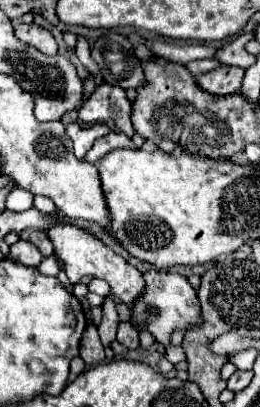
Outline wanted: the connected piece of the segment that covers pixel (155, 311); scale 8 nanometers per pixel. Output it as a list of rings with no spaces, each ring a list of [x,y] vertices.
[[[150,269],[148,273],[144,273],[144,291],[134,301],[130,311],[132,311],[134,325],[138,329],[148,329],[152,333],[152,337],[162,345],[170,343],[170,337],[176,329],[186,331],[190,327],[196,327],[202,323],[200,301],[198,301],[194,287],[188,283],[188,279],[184,275],[168,273],[168,271]]]

